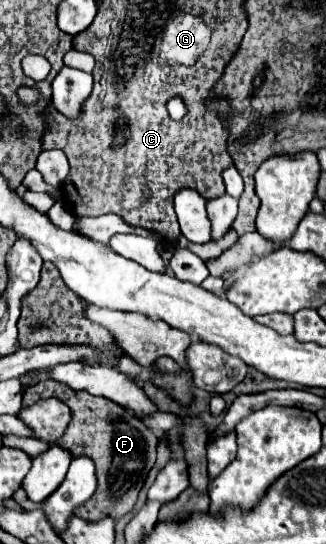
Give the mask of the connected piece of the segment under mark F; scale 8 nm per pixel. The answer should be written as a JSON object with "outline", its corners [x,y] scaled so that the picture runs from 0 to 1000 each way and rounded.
{"outline":[[[160,697],[80,711],[67,722],[67,748],[86,748],[117,733],[141,730],[172,730],[221,752],[221,774],[196,796],[196,807],[184,807],[178,818],[215,825],[233,840],[276,836],[294,847],[301,866],[294,914],[282,914],[270,928],[252,928],[252,936],[233,936],[233,950],[264,958],[307,958],[319,950],[362,954],[380,943],[393,943],[411,932],[417,914],[442,892],[442,881],[479,847],[485,803],[472,800],[472,792],[454,789],[423,767],[411,767],[362,741],[331,737],[325,730],[288,730],[258,719],[227,719],[221,711],[184,708]]]}

